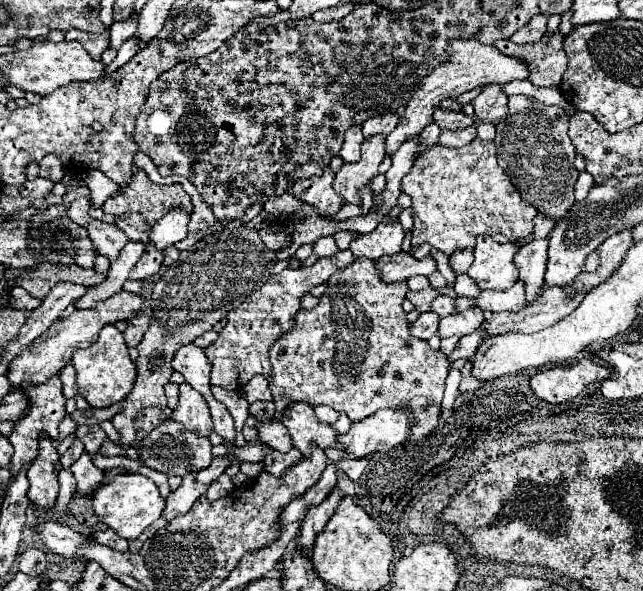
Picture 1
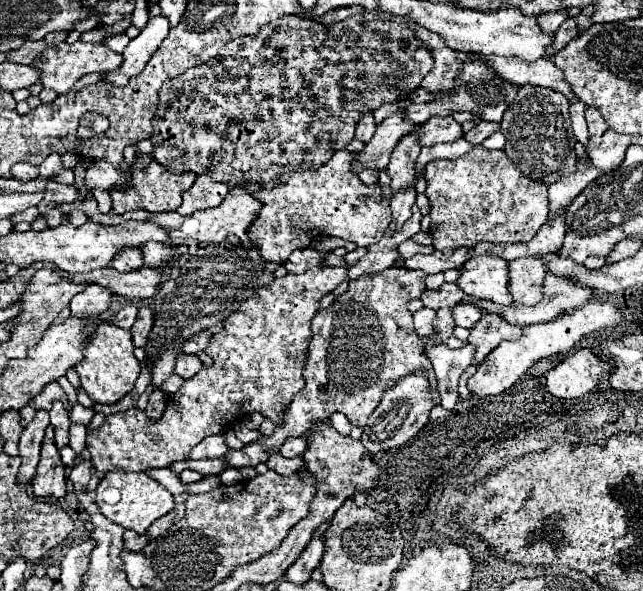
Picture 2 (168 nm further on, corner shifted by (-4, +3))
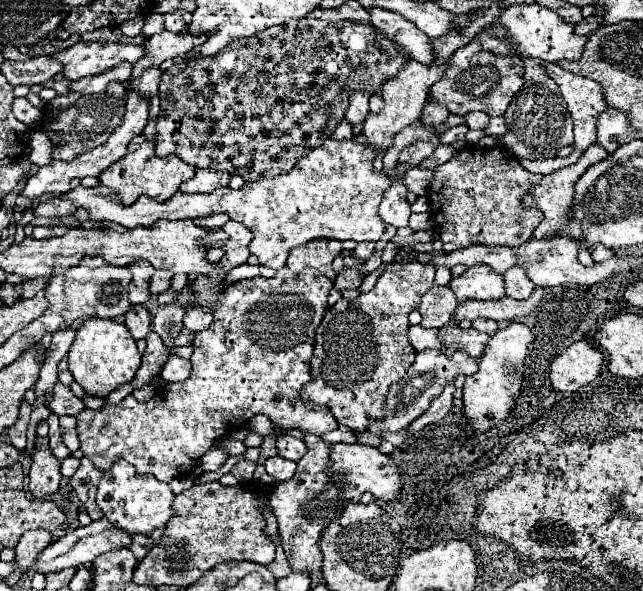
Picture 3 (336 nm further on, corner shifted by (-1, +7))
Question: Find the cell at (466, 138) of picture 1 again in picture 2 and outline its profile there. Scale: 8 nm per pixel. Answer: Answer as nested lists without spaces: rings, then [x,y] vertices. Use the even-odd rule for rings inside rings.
[[[481,121],[477,123],[469,133],[465,133],[465,139],[473,145],[479,145],[483,143],[483,139],[487,139],[489,135],[493,135],[495,131],[499,129],[499,123],[487,123],[487,121]]]

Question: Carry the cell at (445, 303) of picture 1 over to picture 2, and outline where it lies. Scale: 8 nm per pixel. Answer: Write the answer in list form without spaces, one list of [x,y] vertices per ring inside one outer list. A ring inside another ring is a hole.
[[[459,303],[459,305],[453,307],[453,317],[455,317],[455,323],[459,327],[473,329],[479,323],[479,319],[483,317],[483,313],[481,313],[481,309],[477,309],[469,303]]]

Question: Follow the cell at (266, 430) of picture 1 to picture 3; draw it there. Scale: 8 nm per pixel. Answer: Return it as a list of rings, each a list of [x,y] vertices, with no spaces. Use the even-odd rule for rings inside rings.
[[[278,435],[276,437],[276,447],[278,447],[278,455],[284,457],[284,459],[290,459],[290,461],[298,461],[306,451],[304,441],[294,439],[290,435]]]

